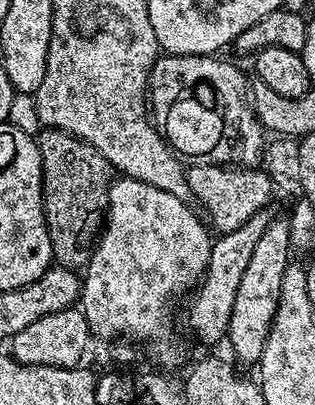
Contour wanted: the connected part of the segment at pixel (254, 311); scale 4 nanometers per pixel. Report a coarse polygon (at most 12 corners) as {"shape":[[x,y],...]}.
{"shape":[[288,218],[254,246],[230,312],[237,363],[259,363],[292,253]]}

